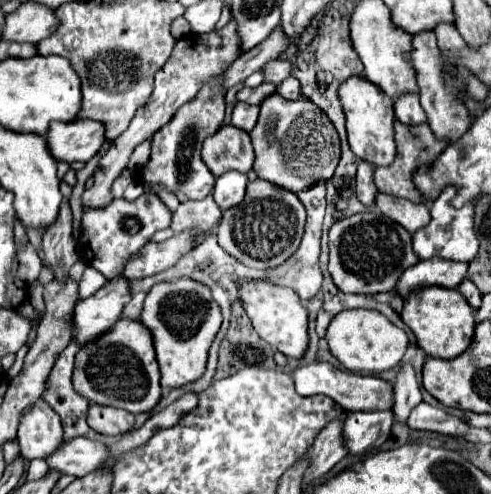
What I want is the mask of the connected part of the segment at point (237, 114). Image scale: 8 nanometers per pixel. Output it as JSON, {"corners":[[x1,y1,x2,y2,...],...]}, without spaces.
{"corners":[[236,102,234,112,232,112,232,124,236,128,242,128,242,130,250,132,256,126,258,112,260,112,260,106,252,106,252,104,246,104,246,102]]}

